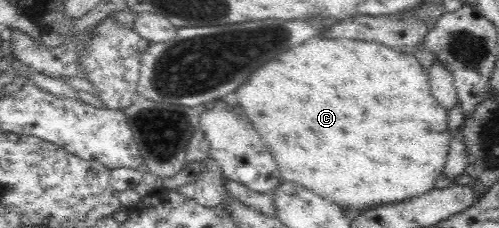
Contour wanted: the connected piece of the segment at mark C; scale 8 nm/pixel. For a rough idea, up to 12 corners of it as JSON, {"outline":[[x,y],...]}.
{"outline":[[313,37],[233,92],[281,181],[344,208],[433,189],[413,55]]}

